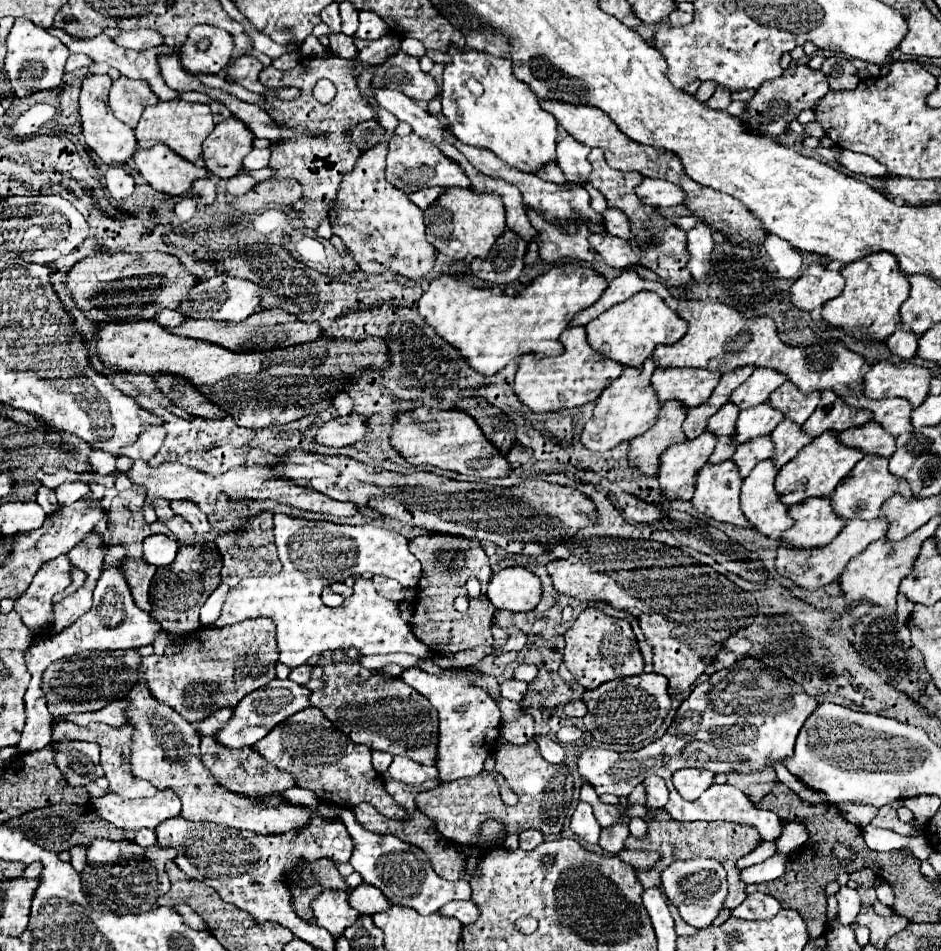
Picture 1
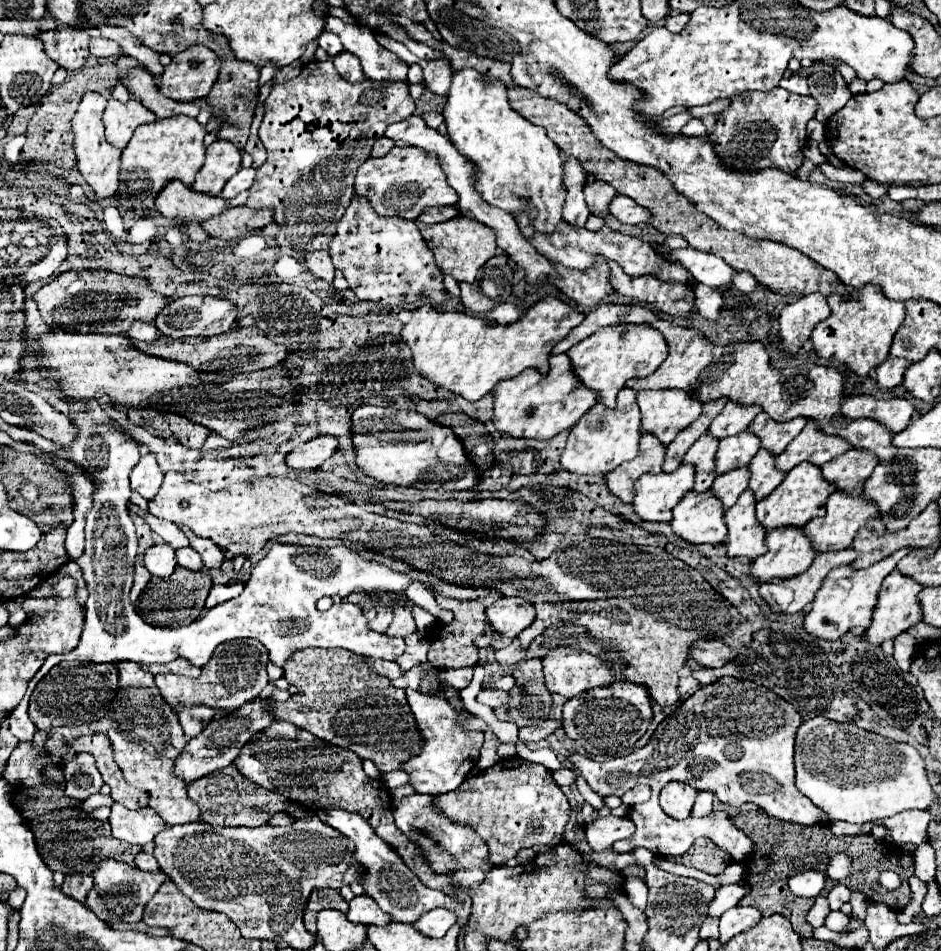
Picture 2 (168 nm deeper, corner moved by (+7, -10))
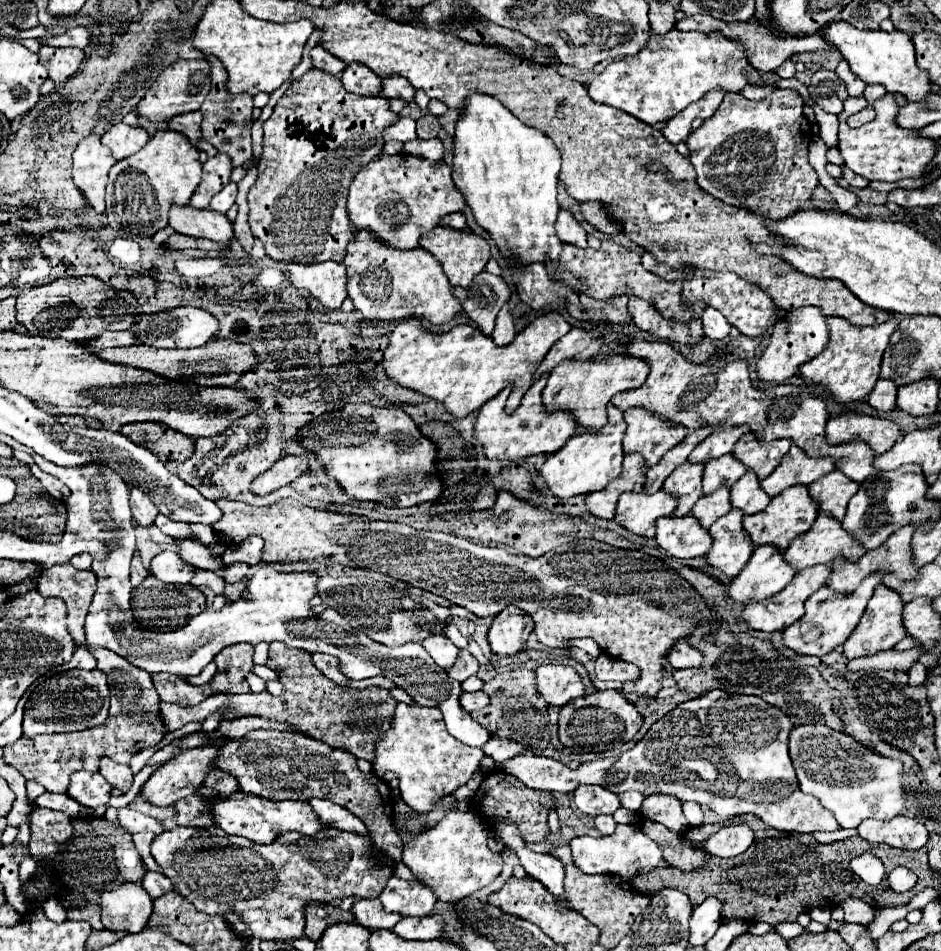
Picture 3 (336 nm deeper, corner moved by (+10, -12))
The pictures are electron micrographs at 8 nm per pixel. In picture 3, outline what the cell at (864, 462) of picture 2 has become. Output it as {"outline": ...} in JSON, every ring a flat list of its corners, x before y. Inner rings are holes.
{"outline":[[834,470,832,474,826,474,826,478,820,478,820,482,808,486,808,494,816,500,820,514,828,514,842,522,848,500,858,492,858,488,858,482,848,482,840,470]]}

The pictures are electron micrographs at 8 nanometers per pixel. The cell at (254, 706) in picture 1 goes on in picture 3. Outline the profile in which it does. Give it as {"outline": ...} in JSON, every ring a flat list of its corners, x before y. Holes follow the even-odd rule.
{"outline":[[220,746,208,750,188,750,178,758,160,766,142,786,142,796,154,806,174,806,180,798,196,792,202,786,204,774,214,766]]}

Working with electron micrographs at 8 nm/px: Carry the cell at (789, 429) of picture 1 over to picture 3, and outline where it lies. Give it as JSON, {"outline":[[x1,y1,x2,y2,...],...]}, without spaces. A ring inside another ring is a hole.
{"outline":[[744,474,730,488,730,504,732,508,742,510,746,516,758,514,768,506,770,498,760,490,760,482,756,482,756,474]]}

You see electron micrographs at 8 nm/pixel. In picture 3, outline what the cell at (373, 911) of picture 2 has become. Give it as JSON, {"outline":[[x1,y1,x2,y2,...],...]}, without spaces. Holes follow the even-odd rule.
{"outline":[[356,900,352,906,356,922,368,930,392,930,398,920,402,920,396,912,386,912,380,900]]}

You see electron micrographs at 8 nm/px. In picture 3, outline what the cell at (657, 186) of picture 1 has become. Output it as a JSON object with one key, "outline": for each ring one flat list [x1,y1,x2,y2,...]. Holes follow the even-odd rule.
{"outline":[[580,202,580,212,584,216,584,220,594,226,598,232,604,234,618,234,620,228,612,226,608,222,608,218,604,218,604,206,600,206,598,202]]}

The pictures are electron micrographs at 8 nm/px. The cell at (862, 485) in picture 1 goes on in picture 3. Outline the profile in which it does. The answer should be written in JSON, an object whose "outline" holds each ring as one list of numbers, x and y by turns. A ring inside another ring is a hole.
{"outline":[[818,514,810,530,794,538,788,550,784,550,784,560,800,572,808,566,830,564,836,556,856,562,864,552,864,546,856,546,856,542,844,534,840,522,828,518,826,514]]}

